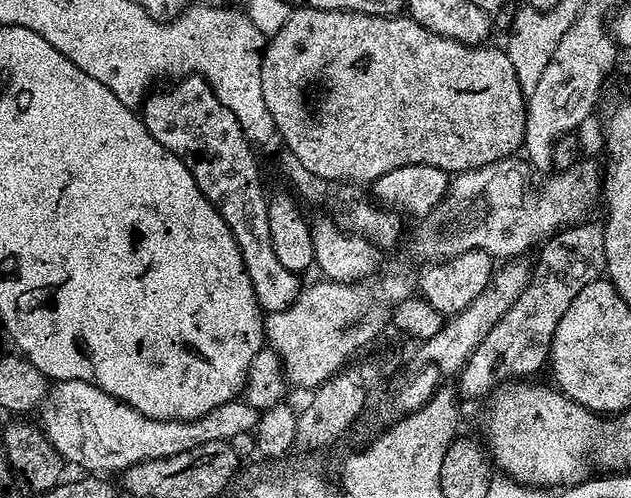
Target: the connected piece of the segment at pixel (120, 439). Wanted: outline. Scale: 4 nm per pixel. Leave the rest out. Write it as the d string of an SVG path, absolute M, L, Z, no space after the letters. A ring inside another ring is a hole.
M83 380L54 381L39 407L39 425L49 443L61 453L66 463L74 462L85 472L123 472L128 466L155 458L166 458L207 442L228 442L247 432L252 433L262 411L243 400L221 404L195 420L155 420L143 416L127 403Z

